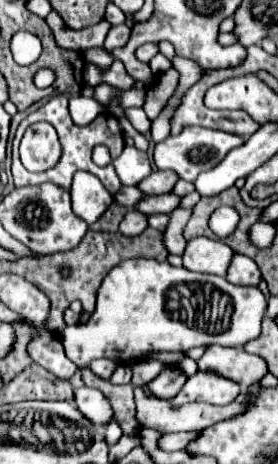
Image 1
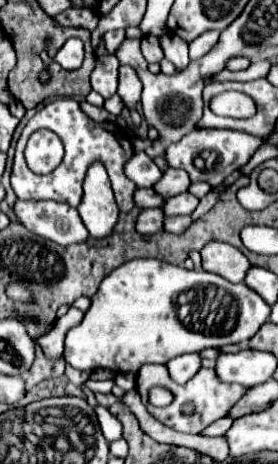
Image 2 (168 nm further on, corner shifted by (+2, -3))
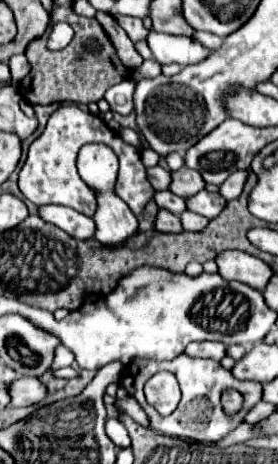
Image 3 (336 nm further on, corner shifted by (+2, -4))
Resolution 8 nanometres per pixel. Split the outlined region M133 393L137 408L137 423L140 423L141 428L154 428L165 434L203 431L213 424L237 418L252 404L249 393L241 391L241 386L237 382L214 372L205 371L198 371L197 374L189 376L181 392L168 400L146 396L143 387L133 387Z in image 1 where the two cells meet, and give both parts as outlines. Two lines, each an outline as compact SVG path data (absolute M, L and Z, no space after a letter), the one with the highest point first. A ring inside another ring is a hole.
M198 371L189 376L180 393L168 399L172 407L190 403L208 403L223 406L231 404L241 393L241 386L214 372Z
M133 387L133 393L135 406L137 408L137 423L140 423L141 428L154 428L165 434L189 432L193 430L203 431L213 424L237 418L241 414L244 414L252 404L252 399L249 397L247 391L241 391L239 396L236 397L231 404L225 403L223 406L208 403L190 403L180 405L179 407L172 407L167 399L146 396L143 392L143 387Z

